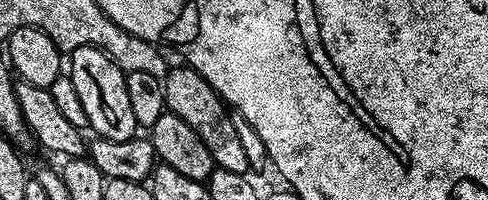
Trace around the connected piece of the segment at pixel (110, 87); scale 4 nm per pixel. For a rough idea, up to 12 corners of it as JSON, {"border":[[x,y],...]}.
{"border":[[104,50],[72,51],[67,76],[98,138],[138,133],[125,71]]}

